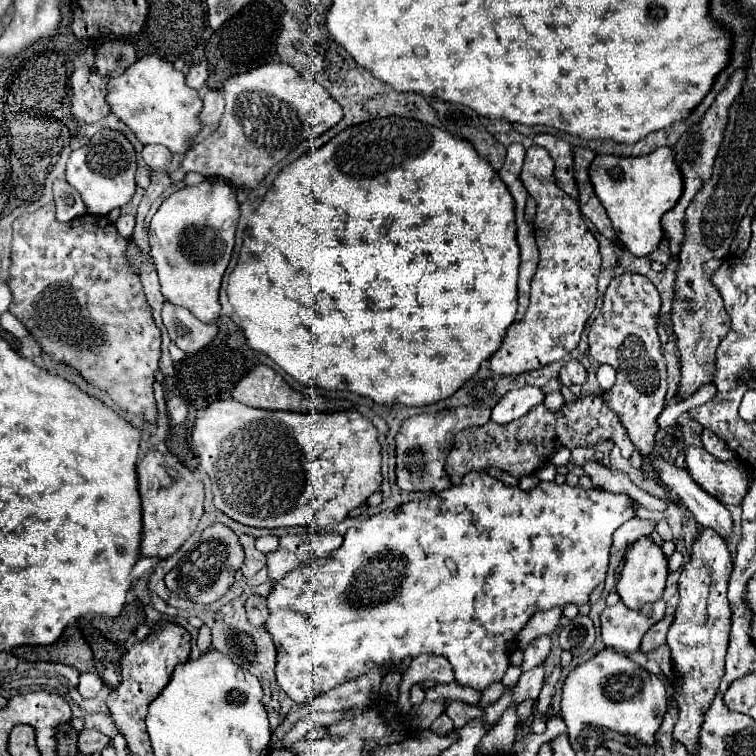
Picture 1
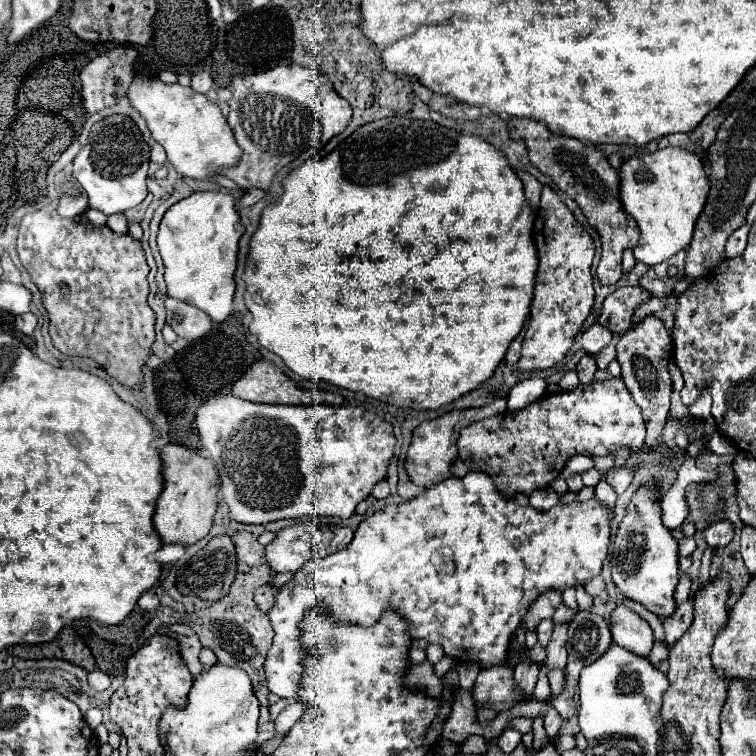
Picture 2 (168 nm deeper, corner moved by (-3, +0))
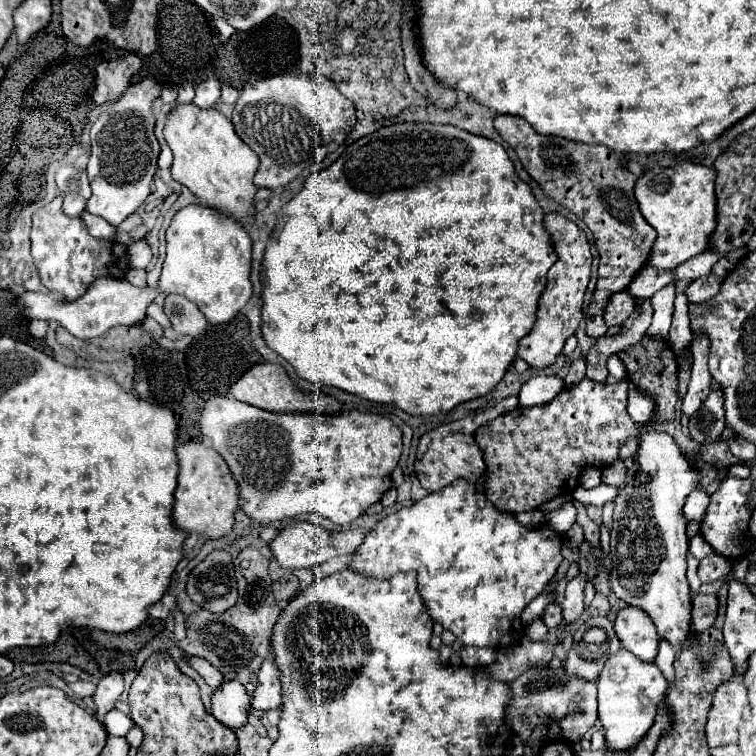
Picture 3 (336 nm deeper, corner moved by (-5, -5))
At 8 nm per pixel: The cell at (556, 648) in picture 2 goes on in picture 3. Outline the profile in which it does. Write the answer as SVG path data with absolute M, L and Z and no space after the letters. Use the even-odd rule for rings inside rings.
M581 573L573 581L567 583L565 599L561 603L561 607L563 607L563 623L565 625L571 625L585 611L585 605L583 605L583 587L585 587L585 581L587 581L587 577Z

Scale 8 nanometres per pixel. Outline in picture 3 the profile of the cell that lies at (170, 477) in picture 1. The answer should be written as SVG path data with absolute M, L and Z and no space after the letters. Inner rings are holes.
M183 443L175 449L179 459L179 477L173 503L173 525L185 533L197 533L207 539L227 535L235 523L233 513L239 507L237 483L223 457L203 443Z

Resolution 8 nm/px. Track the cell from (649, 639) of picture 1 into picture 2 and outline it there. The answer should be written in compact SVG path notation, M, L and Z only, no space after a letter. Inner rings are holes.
M689 598L681 606L677 606L675 614L663 620L667 644L673 646L681 638L681 634L687 632L687 628L691 626L691 622L693 622L693 598Z

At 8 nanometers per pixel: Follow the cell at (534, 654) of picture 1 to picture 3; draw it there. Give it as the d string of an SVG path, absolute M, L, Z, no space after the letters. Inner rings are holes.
M553 603L553 605L549 605L547 607L547 611L545 611L545 615L543 615L543 621L545 621L545 625L547 625L547 629L551 631L551 629L557 629L559 625L561 625L561 615L563 611L561 611L561 605L557 605L557 603Z

